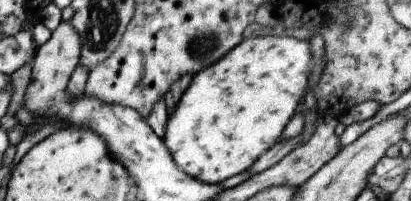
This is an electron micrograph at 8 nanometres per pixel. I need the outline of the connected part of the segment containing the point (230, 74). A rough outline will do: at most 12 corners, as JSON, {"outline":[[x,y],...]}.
{"outline":[[242,39],[192,75],[163,143],[191,179],[249,169],[295,115],[309,41]]}

